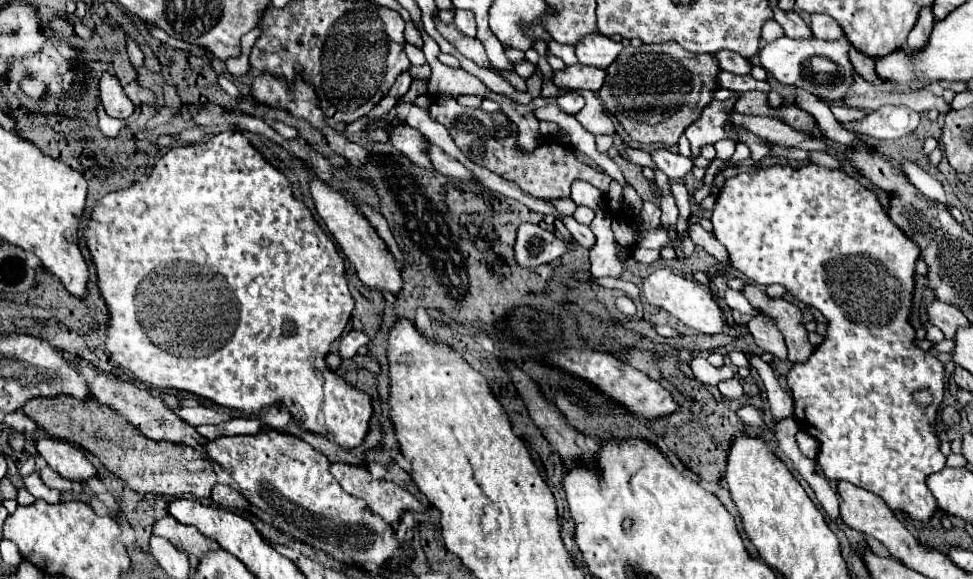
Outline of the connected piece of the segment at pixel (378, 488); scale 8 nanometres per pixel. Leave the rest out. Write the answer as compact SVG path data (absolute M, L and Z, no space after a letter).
M332 464L332 474L338 478L340 486L356 496L366 500L368 508L382 516L386 522L396 524L402 512L424 512L426 508L404 488L394 482L376 480L366 468L362 466L348 466L348 464Z

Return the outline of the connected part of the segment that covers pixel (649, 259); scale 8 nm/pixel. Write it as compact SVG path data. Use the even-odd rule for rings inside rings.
M637 246L633 252L633 258L638 262L650 264L660 258L660 251Z

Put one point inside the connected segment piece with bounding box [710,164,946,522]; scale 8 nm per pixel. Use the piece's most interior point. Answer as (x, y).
(819, 233)

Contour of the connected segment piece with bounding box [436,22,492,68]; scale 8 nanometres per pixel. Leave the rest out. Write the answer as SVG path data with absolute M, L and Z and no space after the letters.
M436 22L436 24L438 24L438 26L436 26L438 32L440 32L448 42L452 42L454 48L456 48L462 56L466 56L468 60L476 62L476 64L482 66L482 68L490 68L490 66L492 66L490 60L486 58L486 50L484 50L484 46L482 46L482 42L480 42L478 38L464 36L454 24L450 24L450 26L440 24L440 22Z

